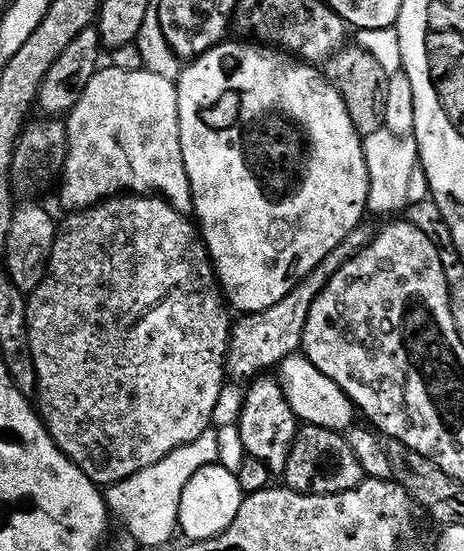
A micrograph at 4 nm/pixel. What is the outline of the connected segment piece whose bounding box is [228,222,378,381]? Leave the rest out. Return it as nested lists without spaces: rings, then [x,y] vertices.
[[[371,222],[360,224],[339,246],[330,250],[330,254],[326,254],[326,258],[322,258],[322,262],[317,268],[299,286],[290,290],[290,294],[286,294],[286,298],[282,298],[282,302],[261,312],[245,315],[241,319],[244,321],[241,324],[239,321],[233,327],[232,343],[228,354],[231,379],[233,376],[236,380],[246,379],[245,381],[247,381],[249,378],[258,377],[275,369],[283,364],[289,356],[295,356],[303,349],[304,331],[310,318],[310,308],[314,306],[314,302],[322,294],[322,290],[326,290],[330,278],[334,278],[334,274],[338,274],[338,270],[342,270],[344,263],[353,260],[361,250],[372,244],[372,239],[376,236],[377,231],[377,225],[374,226]]]

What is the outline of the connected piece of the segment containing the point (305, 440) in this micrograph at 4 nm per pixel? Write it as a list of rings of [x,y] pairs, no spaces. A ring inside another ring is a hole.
[[[304,426],[299,429],[289,451],[288,467],[282,473],[287,487],[295,492],[310,492],[314,496],[333,496],[354,490],[364,483],[364,467],[350,446],[347,435],[331,428]]]

